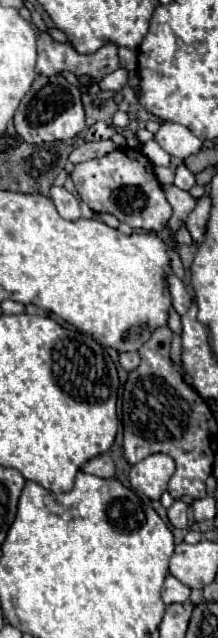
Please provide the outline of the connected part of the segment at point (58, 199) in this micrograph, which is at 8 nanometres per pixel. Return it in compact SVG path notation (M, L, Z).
M52 186L50 198L58 210L58 214L66 220L78 220L82 216L80 212L80 202L62 186Z

